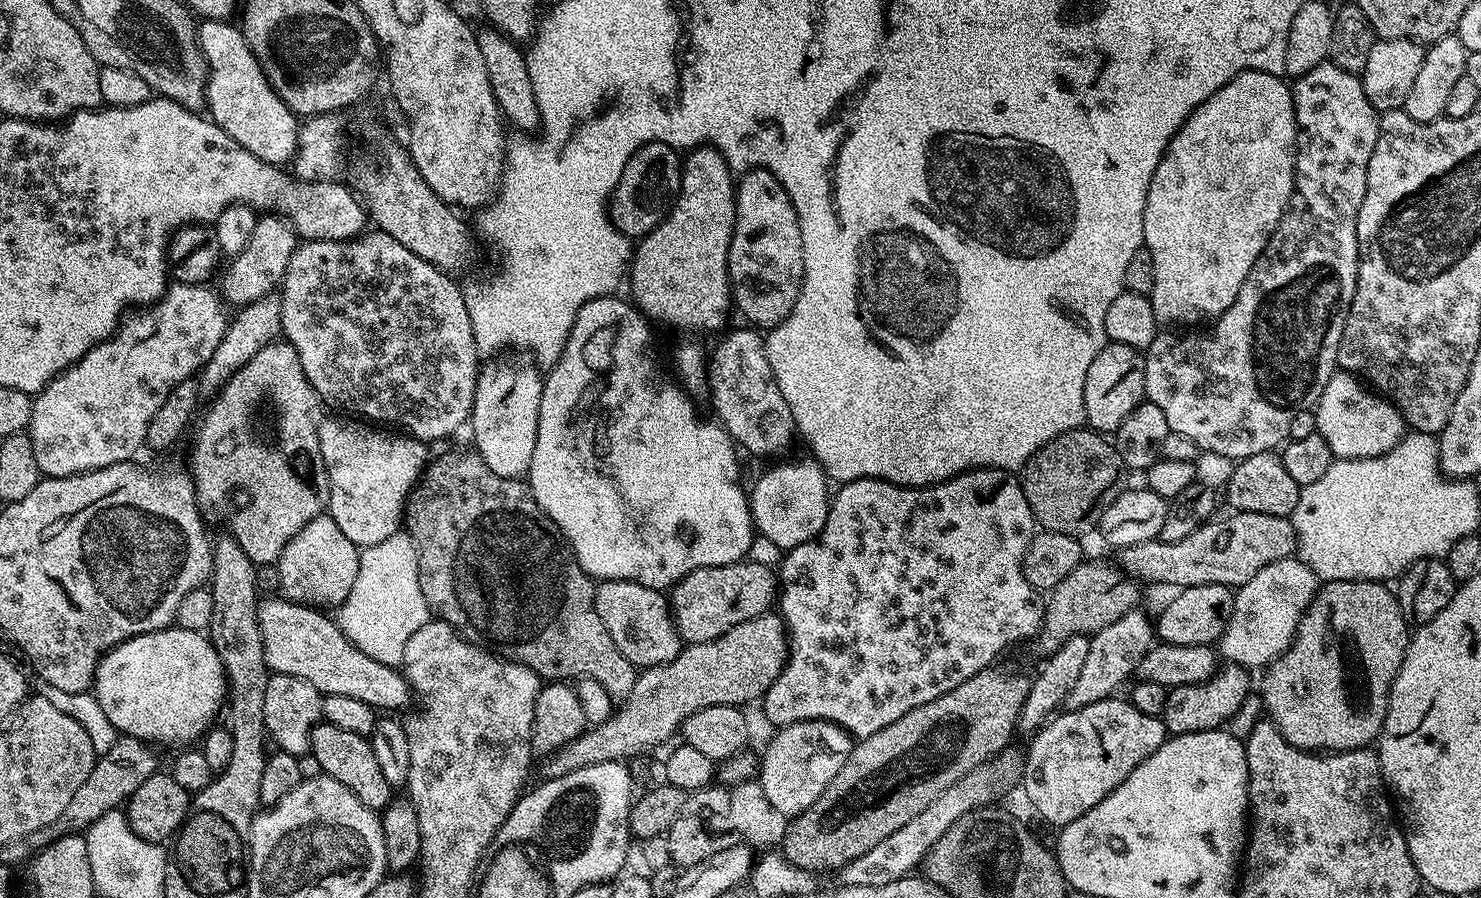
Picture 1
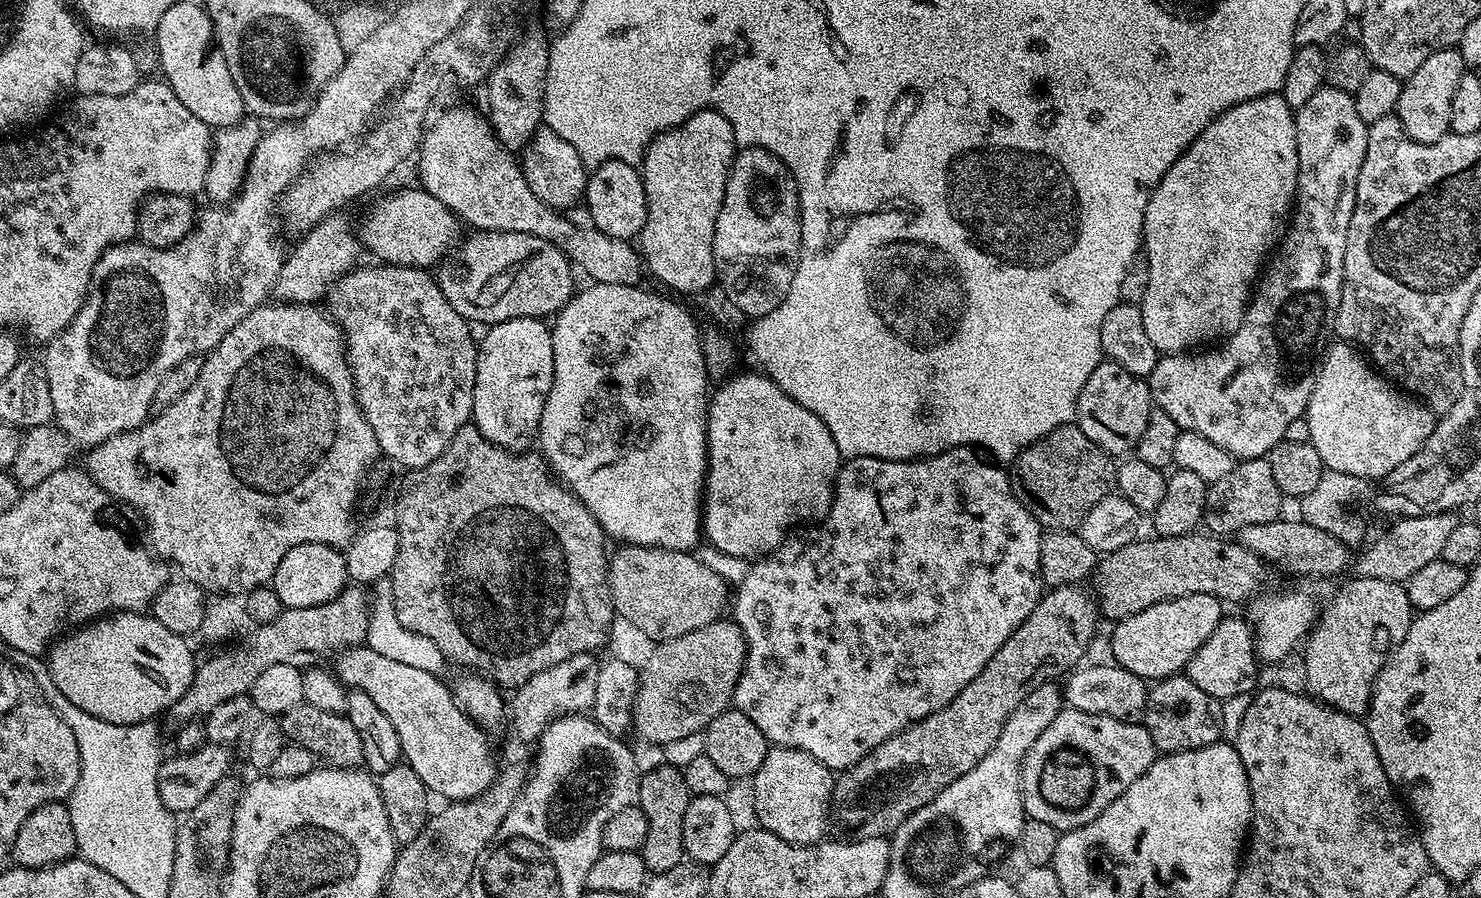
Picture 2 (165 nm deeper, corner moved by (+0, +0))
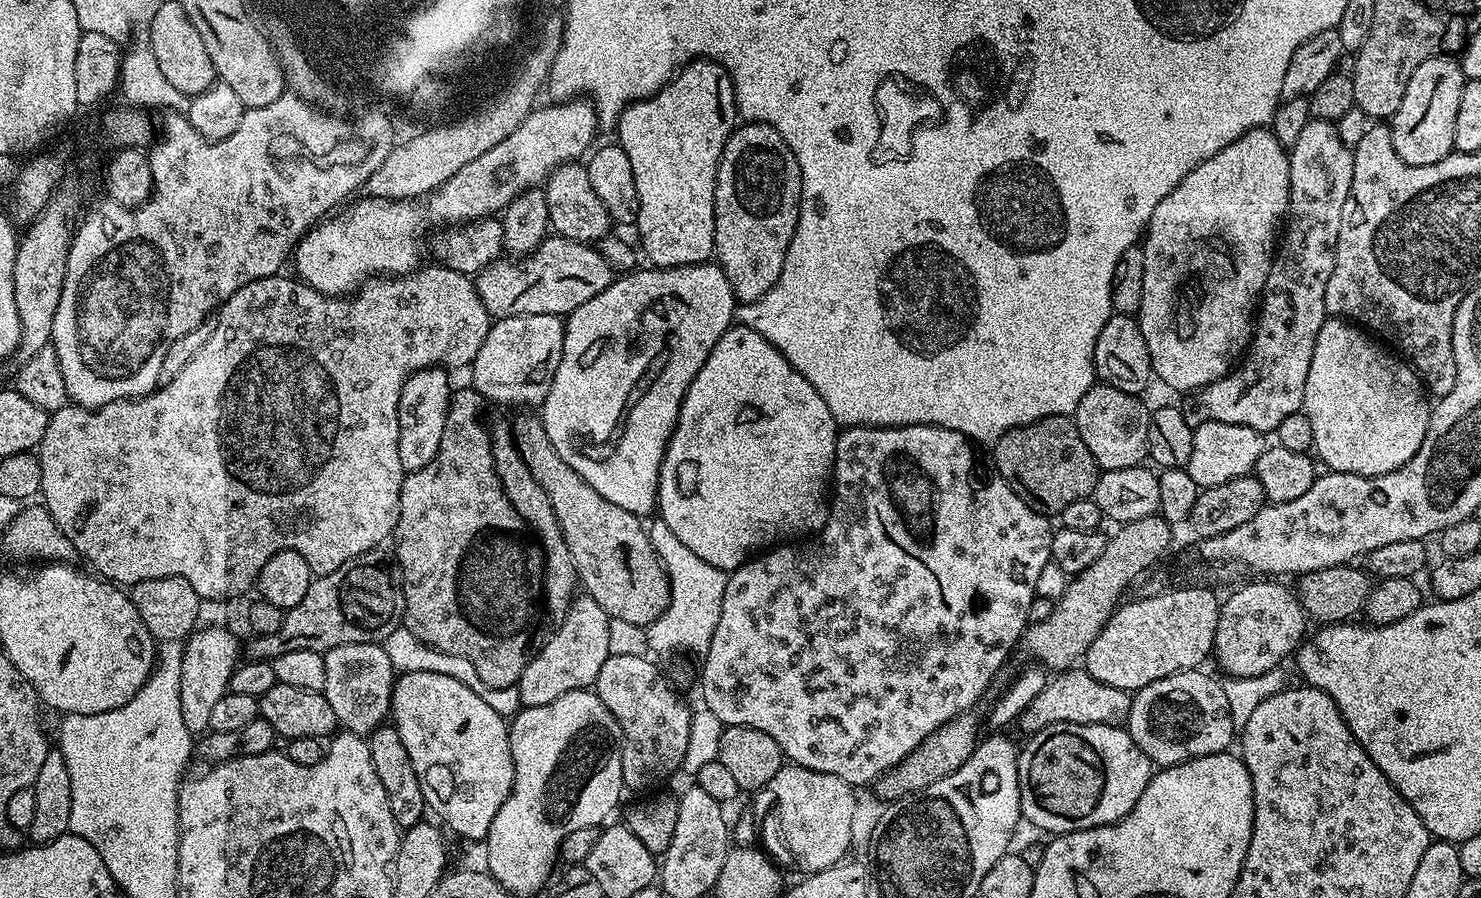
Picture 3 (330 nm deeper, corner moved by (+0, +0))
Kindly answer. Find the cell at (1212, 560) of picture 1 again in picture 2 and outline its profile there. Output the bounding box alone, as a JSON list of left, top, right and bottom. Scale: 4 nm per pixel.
[1238,518,1349,576]

